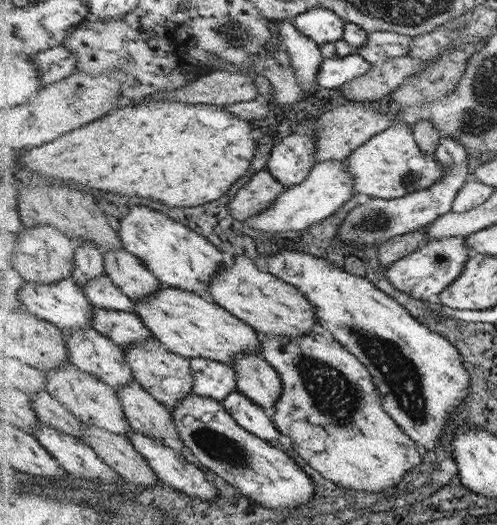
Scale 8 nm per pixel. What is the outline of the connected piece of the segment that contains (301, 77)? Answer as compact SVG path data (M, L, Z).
M274 21L273 25L289 52L291 65L296 71L296 80L306 91L304 99L313 98L314 92L319 88L316 75L325 58L320 46L305 34L301 34L301 31L293 26L292 21Z

